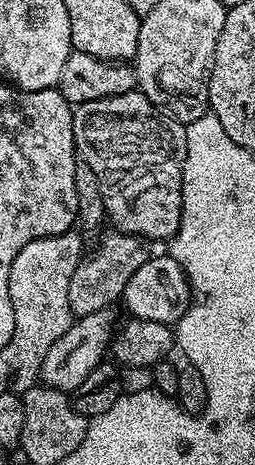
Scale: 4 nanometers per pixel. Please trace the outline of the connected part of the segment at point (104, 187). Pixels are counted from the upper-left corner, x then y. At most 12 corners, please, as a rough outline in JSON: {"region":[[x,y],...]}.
{"region":[[139,90],[73,108],[108,223],[168,242],[186,125]]}

